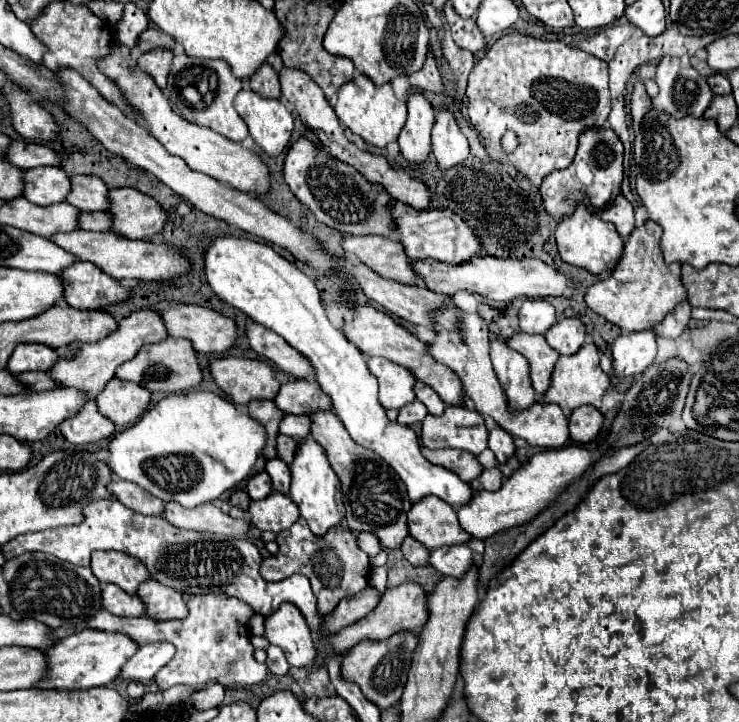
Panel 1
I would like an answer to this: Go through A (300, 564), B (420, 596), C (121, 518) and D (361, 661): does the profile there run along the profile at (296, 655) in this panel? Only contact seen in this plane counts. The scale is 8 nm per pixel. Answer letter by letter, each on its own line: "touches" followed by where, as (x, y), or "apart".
A: apart
B: touches (317, 653)
C: touches (302, 614)
D: apart

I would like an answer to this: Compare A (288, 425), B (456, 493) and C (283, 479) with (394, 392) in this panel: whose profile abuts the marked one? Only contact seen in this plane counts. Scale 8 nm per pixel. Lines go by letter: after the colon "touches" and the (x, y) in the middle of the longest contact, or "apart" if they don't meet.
A: apart
B: touches (377, 383)
C: apart

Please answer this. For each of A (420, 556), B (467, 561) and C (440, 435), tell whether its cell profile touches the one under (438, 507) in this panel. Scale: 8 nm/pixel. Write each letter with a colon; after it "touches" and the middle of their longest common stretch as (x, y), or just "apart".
A: touches (420, 542)
B: touches (448, 545)
C: apart

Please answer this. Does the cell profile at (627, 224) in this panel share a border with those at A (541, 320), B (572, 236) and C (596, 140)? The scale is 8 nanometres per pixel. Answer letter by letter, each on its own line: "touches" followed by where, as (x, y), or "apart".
A: apart
B: touches (610, 222)
C: touches (607, 202)

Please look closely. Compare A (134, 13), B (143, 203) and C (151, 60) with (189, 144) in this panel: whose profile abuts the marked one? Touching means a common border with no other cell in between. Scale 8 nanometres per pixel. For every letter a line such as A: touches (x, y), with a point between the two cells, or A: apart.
A: touches (125, 44)
B: apart
C: touches (148, 74)

